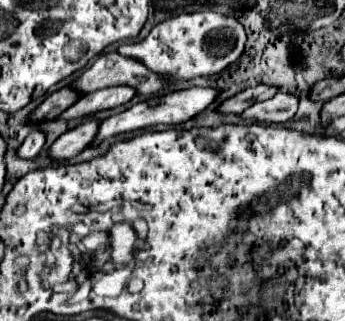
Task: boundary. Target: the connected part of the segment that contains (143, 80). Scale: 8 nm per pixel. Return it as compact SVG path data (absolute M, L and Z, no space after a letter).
M116 51L100 55L82 75L74 81L80 93L92 93L112 85L130 85L138 95L152 95L166 87L166 79L150 71L144 63L132 57L124 57Z

